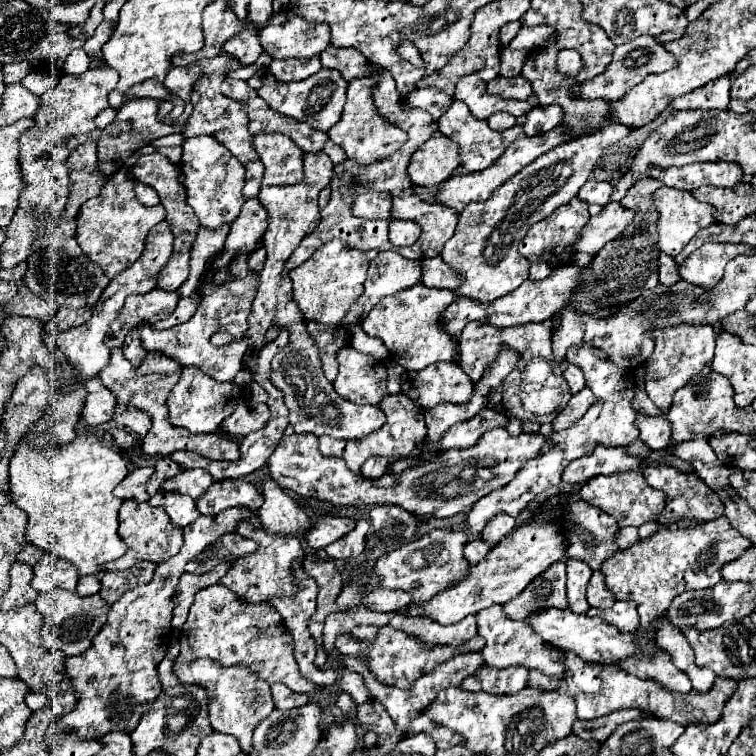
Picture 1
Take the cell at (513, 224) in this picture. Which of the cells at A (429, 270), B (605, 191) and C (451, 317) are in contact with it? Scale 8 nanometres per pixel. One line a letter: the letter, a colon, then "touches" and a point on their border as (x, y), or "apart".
A: touches (455, 271)
B: touches (580, 187)
C: touches (494, 299)

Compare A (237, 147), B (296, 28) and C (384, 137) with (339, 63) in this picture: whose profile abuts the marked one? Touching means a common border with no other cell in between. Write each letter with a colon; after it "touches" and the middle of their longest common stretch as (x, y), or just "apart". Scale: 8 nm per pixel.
A: apart
B: touches (324, 49)
C: touches (359, 76)

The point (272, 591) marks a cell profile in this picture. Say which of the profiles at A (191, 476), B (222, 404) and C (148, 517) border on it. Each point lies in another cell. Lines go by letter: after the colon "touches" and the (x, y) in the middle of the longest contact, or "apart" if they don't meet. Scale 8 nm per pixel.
A: apart
B: apart
C: apart

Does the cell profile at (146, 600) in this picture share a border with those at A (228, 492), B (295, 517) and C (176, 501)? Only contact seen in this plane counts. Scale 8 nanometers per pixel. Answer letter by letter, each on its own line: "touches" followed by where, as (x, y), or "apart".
A: touches (229, 508)
B: touches (258, 519)
C: touches (191, 522)

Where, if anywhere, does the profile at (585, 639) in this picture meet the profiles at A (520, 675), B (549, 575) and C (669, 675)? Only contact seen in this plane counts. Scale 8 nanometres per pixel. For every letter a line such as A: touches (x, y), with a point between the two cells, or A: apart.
A: apart
B: touches (544, 609)
C: touches (626, 658)

